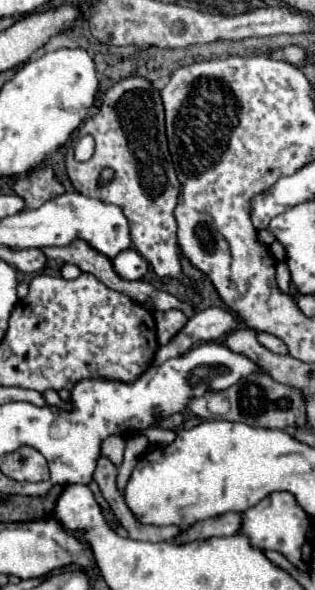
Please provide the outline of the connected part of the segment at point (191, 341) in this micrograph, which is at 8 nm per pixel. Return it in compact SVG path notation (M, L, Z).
M213 307L199 311L195 317L187 321L187 325L177 333L177 347L179 355L183 355L187 349L191 349L195 343L205 343L205 341L217 341L225 337L227 333L237 329L237 317L233 311L223 309L223 307Z

